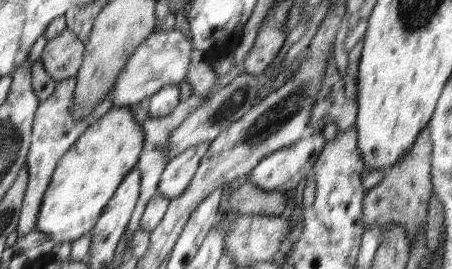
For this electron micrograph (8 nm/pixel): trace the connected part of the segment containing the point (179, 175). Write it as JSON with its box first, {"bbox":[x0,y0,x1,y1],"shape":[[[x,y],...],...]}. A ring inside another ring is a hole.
{"bbox":[156,141,211,199],"shape":[[[204,141],[192,146],[170,160],[160,175],[156,191],[169,199],[180,196],[188,188],[188,184],[197,171],[200,160],[206,154],[210,143],[211,141]]]}

